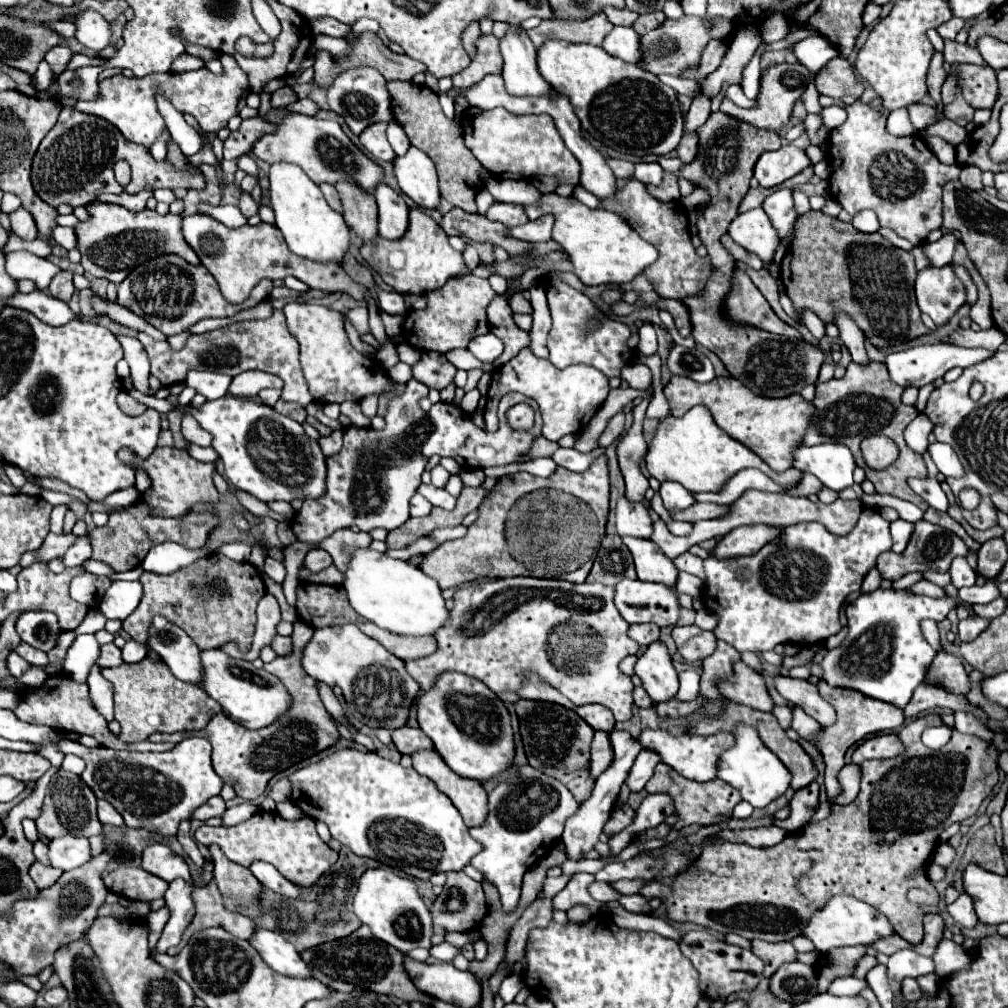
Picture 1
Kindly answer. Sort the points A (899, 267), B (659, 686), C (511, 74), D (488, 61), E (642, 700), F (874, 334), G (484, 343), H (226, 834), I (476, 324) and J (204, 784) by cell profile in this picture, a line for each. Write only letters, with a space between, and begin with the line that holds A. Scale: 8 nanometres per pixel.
A F
B
C
D
E
G
H
I
J

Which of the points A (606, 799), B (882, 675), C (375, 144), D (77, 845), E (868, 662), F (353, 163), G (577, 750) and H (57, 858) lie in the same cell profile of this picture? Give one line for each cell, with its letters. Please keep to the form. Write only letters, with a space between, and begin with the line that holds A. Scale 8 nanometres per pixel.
A
B E
C
D H
F
G

